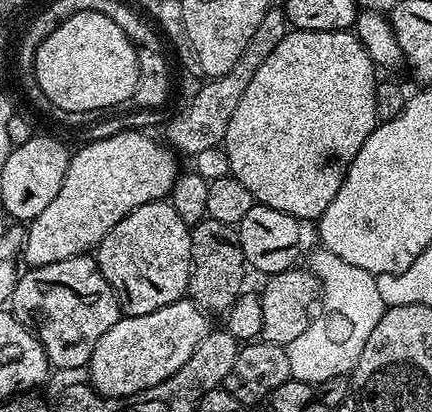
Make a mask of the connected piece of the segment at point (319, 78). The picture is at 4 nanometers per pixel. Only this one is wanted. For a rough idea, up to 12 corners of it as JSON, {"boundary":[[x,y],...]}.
{"boundary":[[291,29],[221,144],[256,204],[318,220],[377,126],[350,30]]}

